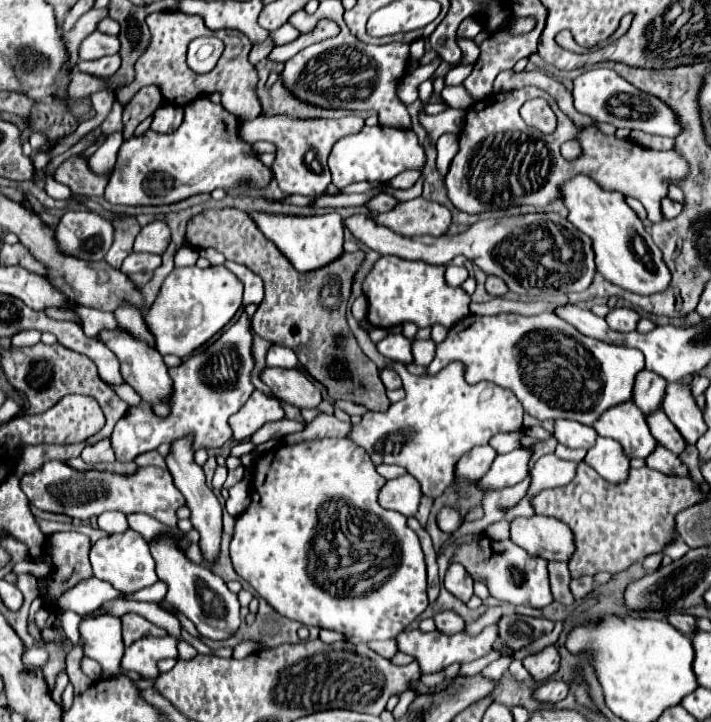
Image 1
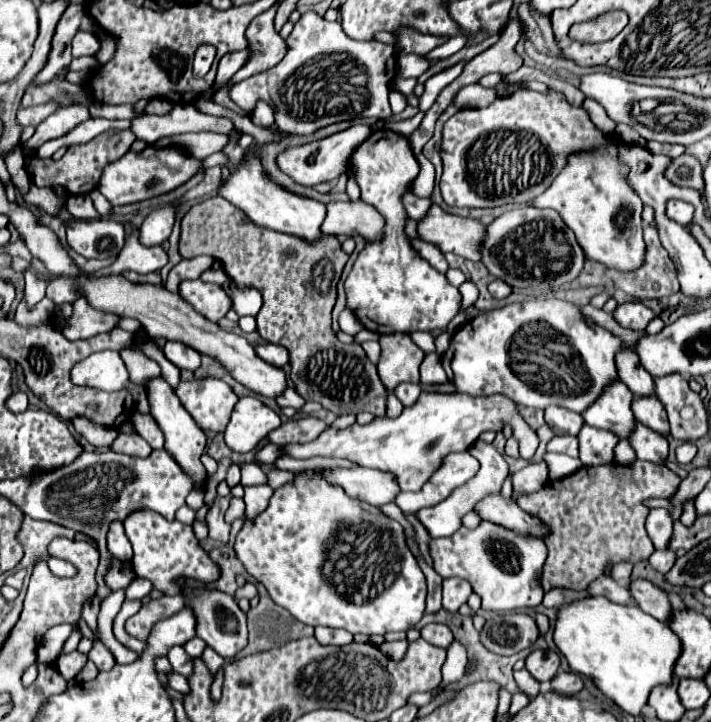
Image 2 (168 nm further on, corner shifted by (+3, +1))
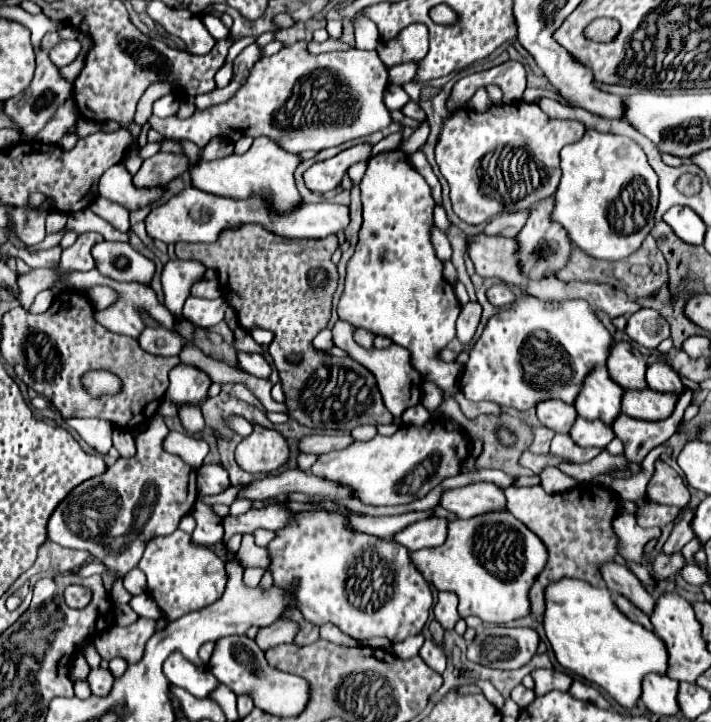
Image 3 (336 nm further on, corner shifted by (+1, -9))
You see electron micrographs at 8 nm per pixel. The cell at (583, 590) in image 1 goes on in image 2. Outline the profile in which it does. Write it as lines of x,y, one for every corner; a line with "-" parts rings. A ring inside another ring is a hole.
601,576
595,582
591,582
587,586
587,596
605,596
617,604
627,604
631,600
629,590
623,584
611,580
609,576

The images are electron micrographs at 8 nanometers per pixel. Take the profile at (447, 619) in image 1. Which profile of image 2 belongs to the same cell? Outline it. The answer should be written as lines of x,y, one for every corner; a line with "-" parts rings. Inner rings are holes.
427,624
425,628
421,628
421,638
431,642
433,646
447,648
453,640
453,632
447,624

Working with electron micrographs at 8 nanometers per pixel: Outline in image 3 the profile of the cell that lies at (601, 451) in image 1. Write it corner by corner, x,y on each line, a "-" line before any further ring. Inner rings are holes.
577,416
569,434
579,446
593,446
593,448
605,448
615,438
611,426
603,424
601,420
583,420
581,416

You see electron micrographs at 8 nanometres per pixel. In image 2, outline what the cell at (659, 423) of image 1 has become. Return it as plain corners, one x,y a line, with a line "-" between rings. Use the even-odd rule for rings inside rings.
645,396
645,398
633,398
633,414
635,418
655,430
661,436
669,436
669,422
665,418
665,410
657,396

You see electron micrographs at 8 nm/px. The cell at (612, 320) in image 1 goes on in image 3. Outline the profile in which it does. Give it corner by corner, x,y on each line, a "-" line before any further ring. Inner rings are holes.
641,308
633,316
629,316
625,332
637,344
653,350
665,338
669,338
669,324
667,324
667,320
657,310

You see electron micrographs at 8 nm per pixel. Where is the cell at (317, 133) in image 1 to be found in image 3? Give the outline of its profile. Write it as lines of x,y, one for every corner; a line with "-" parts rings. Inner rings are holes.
357,144
353,148
343,150
341,154
323,160
323,162
315,162
307,172
305,172
305,186
311,192
319,192
325,194
329,190
335,190
341,184
343,174
347,172
349,166
353,166
355,162
361,162
369,156
371,146
369,144

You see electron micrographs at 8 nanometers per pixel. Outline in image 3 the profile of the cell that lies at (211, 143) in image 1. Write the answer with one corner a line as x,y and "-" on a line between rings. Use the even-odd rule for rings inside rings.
119,162
119,164
111,166
101,176
99,194
113,200
113,202
123,204
129,210
135,210
135,208
147,206
153,200
159,200
161,198
161,188
151,188
151,190
135,188
133,182
131,182
131,174
127,172
125,164

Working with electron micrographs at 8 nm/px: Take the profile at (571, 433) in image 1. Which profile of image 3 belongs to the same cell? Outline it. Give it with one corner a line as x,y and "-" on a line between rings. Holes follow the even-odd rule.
543,400
537,404
537,418
553,432
569,432
577,412
573,404
563,404
563,400

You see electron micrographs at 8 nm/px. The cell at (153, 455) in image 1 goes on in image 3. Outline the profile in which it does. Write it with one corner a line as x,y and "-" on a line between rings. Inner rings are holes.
111,424
111,430
113,430
113,446
119,450
119,454
121,454
123,458
135,456
135,440
133,440
131,432
119,430
119,428
113,426
113,424

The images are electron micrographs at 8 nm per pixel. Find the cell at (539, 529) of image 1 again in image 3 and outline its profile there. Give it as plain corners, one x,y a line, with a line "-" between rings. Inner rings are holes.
479,482
445,490
441,494
439,506
443,506
459,518
471,518
493,510
505,510
505,496
503,490
495,484

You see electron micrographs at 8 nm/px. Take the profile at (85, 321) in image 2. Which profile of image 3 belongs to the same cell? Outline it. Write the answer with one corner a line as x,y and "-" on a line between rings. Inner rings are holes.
89,270
89,272
73,272
71,278
69,278
69,284
71,286
77,286
77,284
101,284
101,286
109,286
117,292
117,300
105,308
105,310
97,310
95,312
95,320
107,328
109,332
115,332
115,334
125,334
125,336
131,336
131,338
139,338
141,332
145,330
145,322
141,318
141,310
147,312
147,316
151,316
153,320
157,320
163,328
167,330
175,330
175,316
171,316
171,312
157,300
155,292
151,288
145,288
143,284
137,284
137,282
129,282
129,284
121,284
121,282
115,282
115,280
109,280
105,278
103,274
99,274
97,270

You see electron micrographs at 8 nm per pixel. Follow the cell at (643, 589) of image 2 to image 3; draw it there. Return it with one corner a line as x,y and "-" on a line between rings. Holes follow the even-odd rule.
607,562
599,568
599,572
601,572
603,582
613,594
625,596
627,600
631,600
637,608
641,608
647,614
653,612
655,598
643,588
639,578
627,566
617,564
617,562

